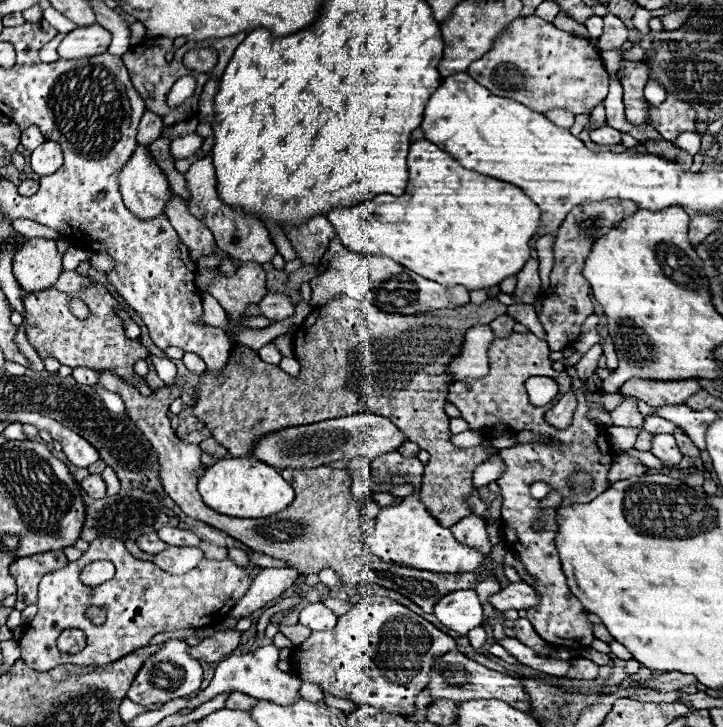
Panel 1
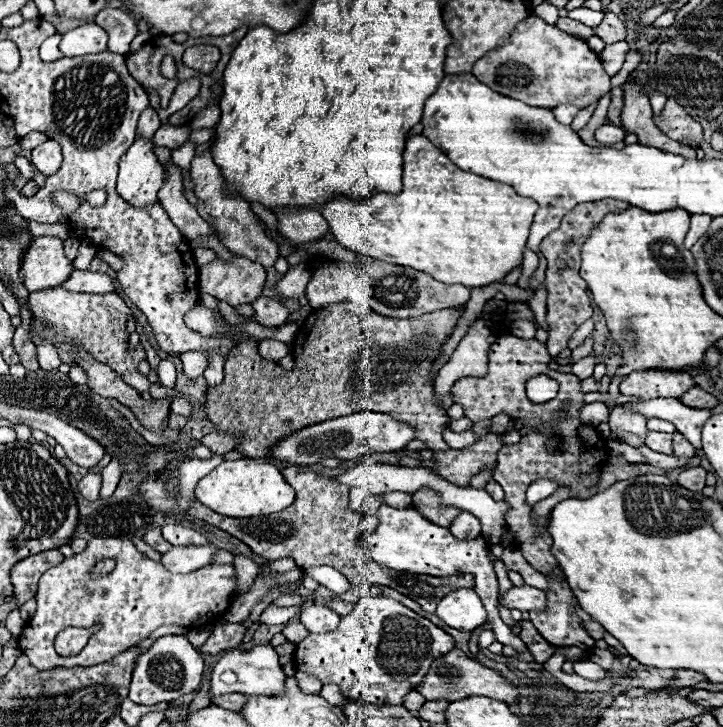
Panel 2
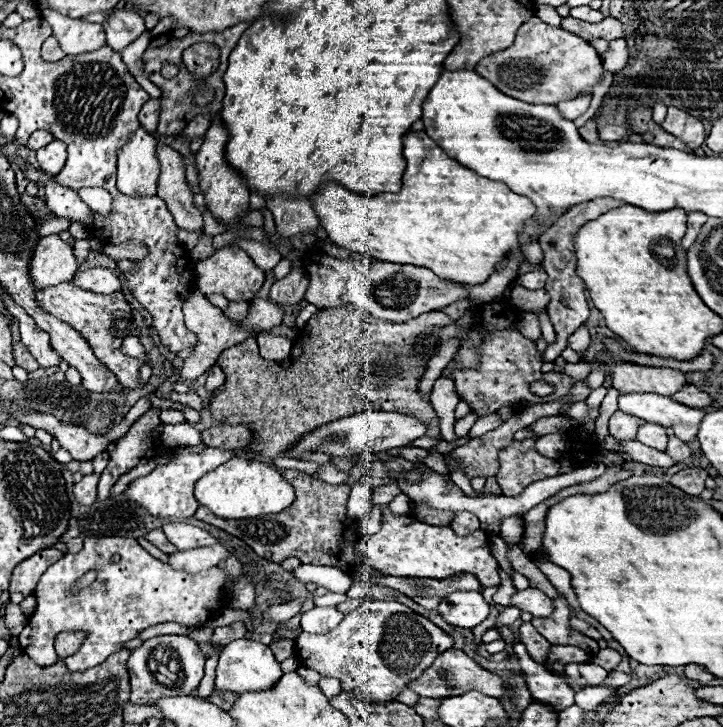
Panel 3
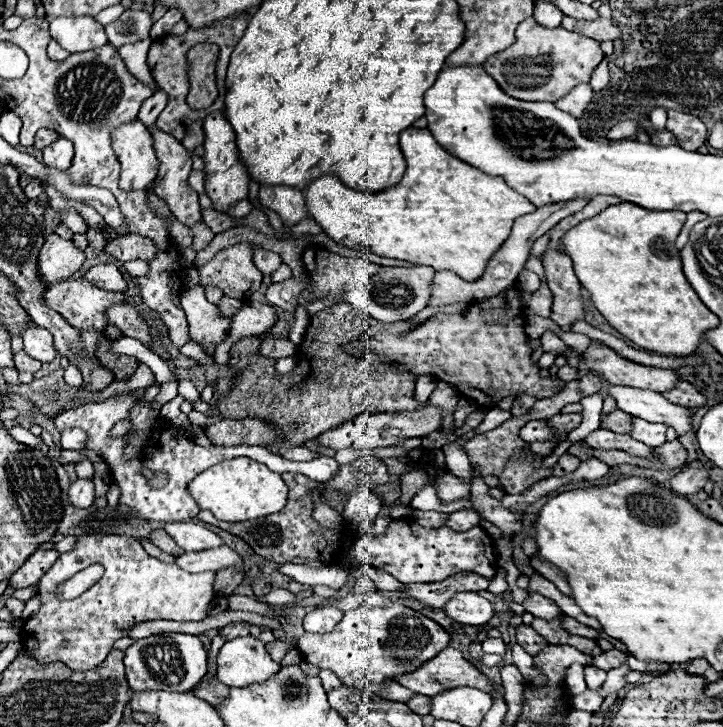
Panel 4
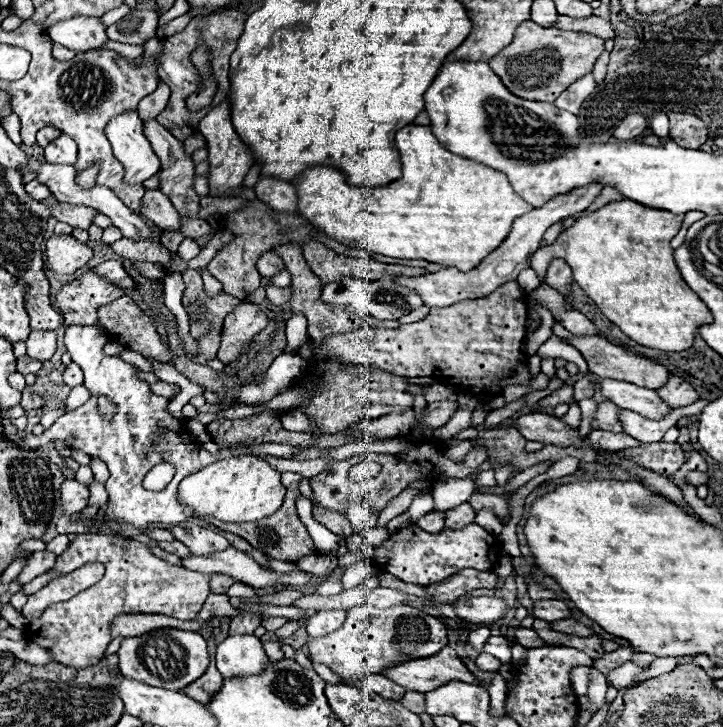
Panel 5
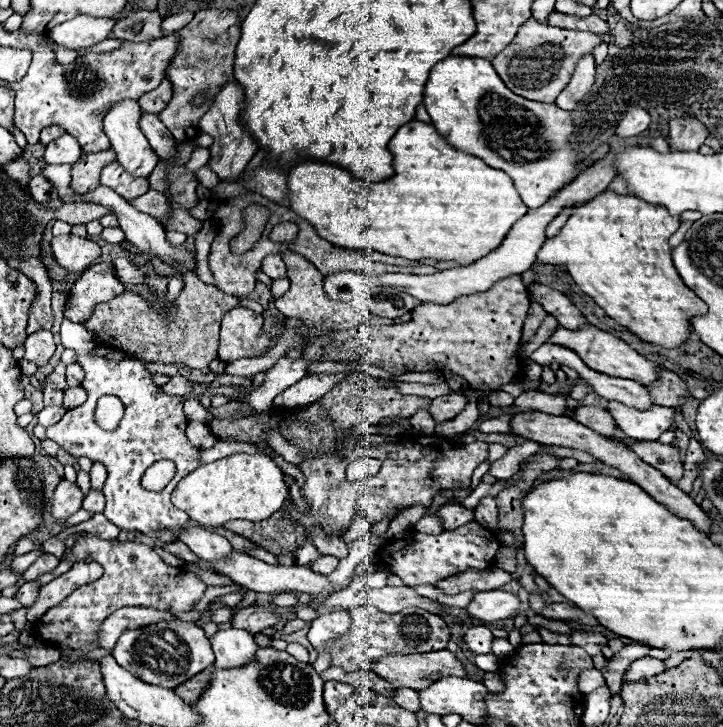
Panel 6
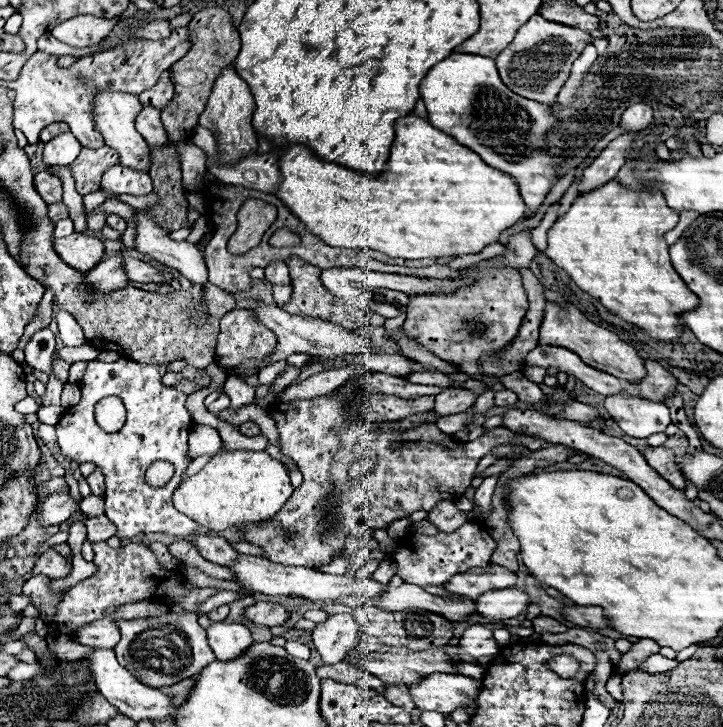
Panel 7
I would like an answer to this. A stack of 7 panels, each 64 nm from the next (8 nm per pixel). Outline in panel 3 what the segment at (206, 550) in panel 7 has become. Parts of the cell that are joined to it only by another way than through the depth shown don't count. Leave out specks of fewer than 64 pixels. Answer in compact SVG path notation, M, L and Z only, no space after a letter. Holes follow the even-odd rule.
M170 522L162 526L164 534L168 536L168 540L178 548L178 550L188 550L188 548L202 548L202 546L212 546L218 544L218 540L192 524L184 524L184 522Z

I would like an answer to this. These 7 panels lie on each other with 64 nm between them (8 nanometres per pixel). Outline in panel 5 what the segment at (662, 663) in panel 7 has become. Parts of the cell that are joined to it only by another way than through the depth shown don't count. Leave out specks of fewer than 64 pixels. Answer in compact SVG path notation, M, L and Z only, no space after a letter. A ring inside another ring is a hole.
M626 662L624 666L620 666L620 668L616 668L614 672L610 672L610 684L614 684L618 690L620 690L620 688L628 688L628 686L636 684L636 682L638 682L638 676L640 676L644 670L648 670L648 668L650 668L650 666L642 668L642 666L638 666L638 664L634 664L634 662Z

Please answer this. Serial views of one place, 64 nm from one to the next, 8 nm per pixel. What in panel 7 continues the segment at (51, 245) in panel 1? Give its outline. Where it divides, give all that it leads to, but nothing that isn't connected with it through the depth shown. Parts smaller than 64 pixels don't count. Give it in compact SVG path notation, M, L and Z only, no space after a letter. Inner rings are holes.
M74 232L66 238L56 238L54 248L66 264L80 272L92 270L104 256L104 242L92 232Z

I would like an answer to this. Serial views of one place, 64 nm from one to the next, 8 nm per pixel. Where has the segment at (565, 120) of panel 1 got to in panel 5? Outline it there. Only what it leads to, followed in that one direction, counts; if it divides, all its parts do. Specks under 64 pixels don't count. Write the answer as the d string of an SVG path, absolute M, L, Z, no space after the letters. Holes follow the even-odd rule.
M588 72L582 80L576 80L576 84L572 84L568 90L564 90L554 104L564 108L564 110L568 110L568 112L572 112L572 114L578 114L580 104L592 94L594 88L596 88L594 74Z

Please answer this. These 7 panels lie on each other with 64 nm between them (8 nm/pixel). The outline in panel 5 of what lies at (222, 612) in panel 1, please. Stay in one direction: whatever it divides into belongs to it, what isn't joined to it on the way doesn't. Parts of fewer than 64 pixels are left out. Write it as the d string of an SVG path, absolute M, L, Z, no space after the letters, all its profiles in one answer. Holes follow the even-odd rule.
M78 534L76 540L56 560L56 570L68 574L88 562L102 562L106 574L100 582L76 594L68 602L52 604L44 614L26 626L30 642L46 648L56 662L72 668L86 668L96 664L110 644L110 622L122 612L152 612L166 614L180 620L192 620L210 594L208 574L192 572L182 566L172 566L154 556L146 544L102 534Z

